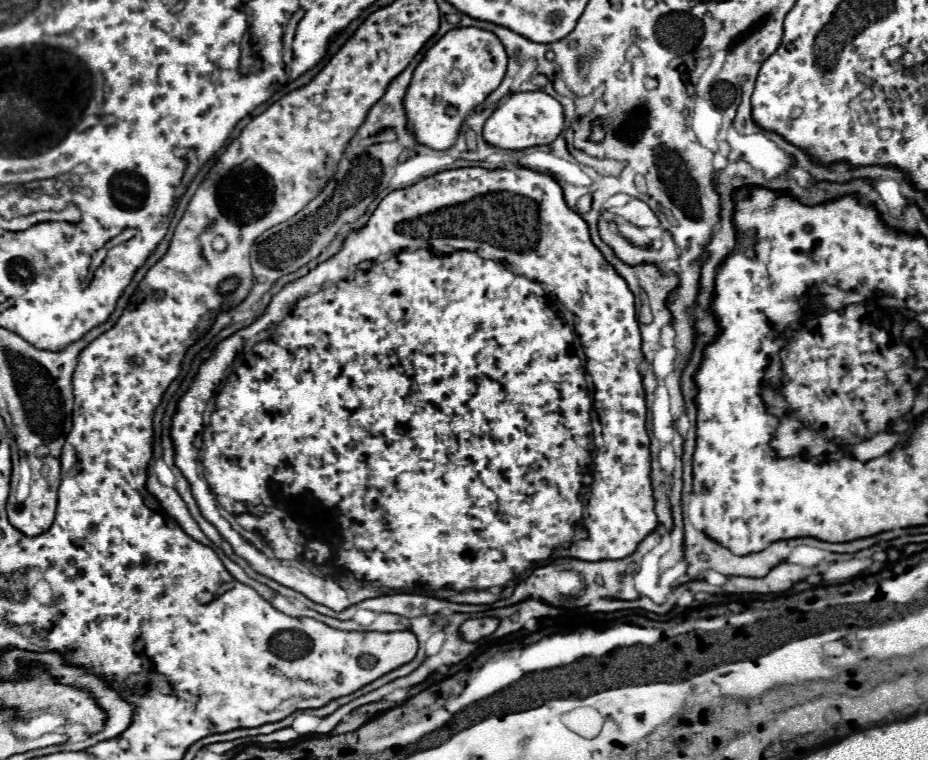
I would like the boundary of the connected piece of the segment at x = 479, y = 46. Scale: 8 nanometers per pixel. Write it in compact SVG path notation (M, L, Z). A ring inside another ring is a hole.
M454 28L446 32L424 56L404 96L408 130L418 144L432 150L448 150L454 146L468 112L484 102L504 78L508 58L500 40L492 32L478 28Z

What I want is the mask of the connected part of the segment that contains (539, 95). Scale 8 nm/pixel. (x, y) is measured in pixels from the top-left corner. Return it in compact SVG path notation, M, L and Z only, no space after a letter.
M544 90L534 92L514 92L502 100L502 104L492 112L484 124L484 140L502 150L526 150L532 146L552 144L564 128L564 108L562 104L546 94Z

